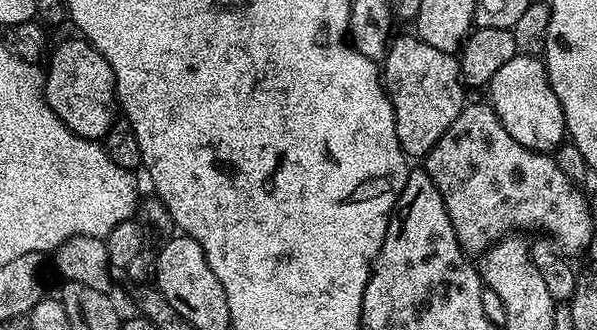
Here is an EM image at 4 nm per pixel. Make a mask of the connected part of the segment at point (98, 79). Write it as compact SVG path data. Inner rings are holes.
M74 37L50 51L51 63L45 66L45 97L49 108L77 136L101 140L117 121L113 68L86 38Z

